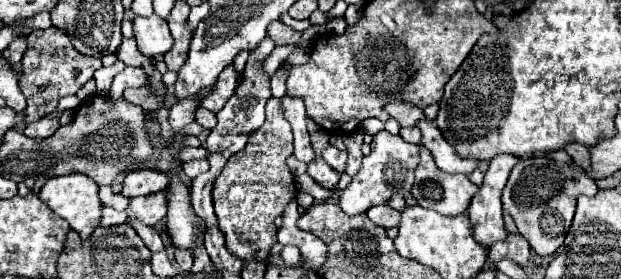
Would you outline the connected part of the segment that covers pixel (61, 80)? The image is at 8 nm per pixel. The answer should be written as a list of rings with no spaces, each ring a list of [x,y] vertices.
[[[51,26],[47,30],[33,30],[27,36],[27,52],[21,60],[19,74],[19,86],[27,98],[25,122],[35,122],[35,118],[51,114],[57,108],[57,100],[61,96],[77,94],[93,78],[93,72],[101,66],[101,58],[77,52],[61,28]]]

